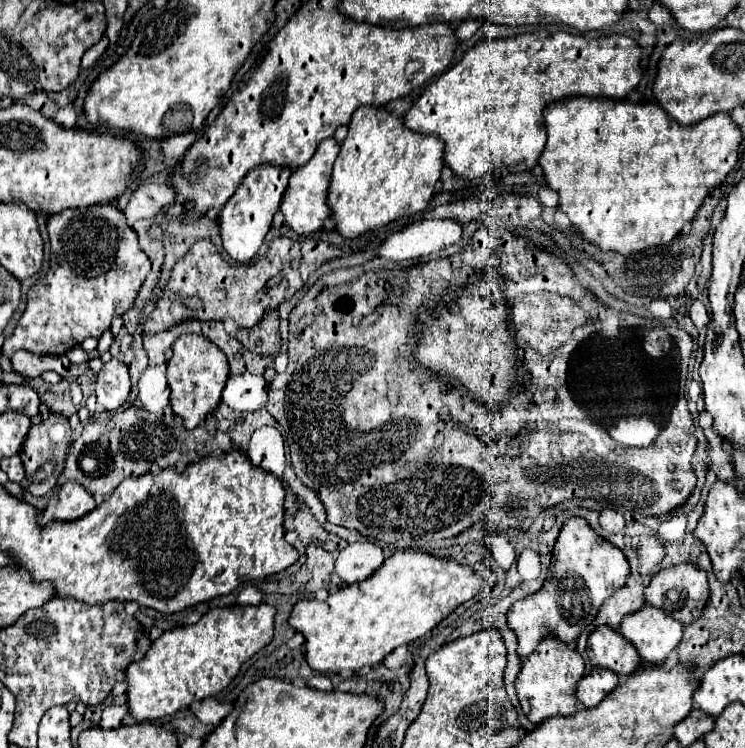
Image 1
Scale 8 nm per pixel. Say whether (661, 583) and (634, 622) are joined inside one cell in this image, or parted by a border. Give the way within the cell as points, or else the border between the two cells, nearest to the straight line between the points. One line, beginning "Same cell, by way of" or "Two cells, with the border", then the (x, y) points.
Two cells, with the border (646, 604), (665, 611), (670, 618), (676, 619), (684, 626)

